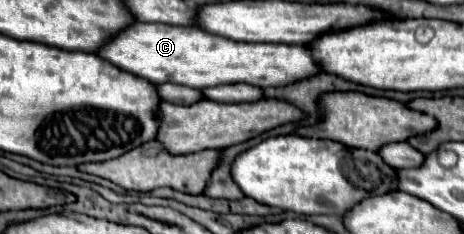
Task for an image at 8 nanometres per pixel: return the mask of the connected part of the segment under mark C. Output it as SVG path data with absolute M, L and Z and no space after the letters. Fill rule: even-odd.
M136 22L134 26L120 32L114 40L100 48L98 56L154 84L172 82L190 88L210 88L238 82L258 88L278 88L322 74L314 62L310 64L310 54L306 54L306 50L296 44L234 42L230 38L226 40L206 34L206 30L194 26L166 26L146 22Z

